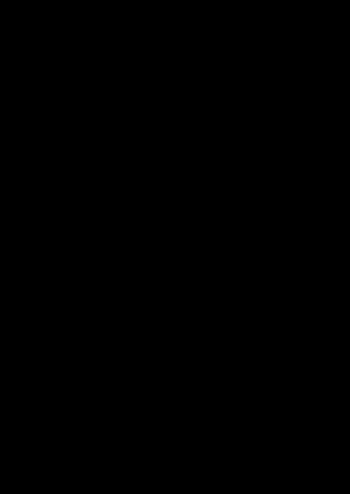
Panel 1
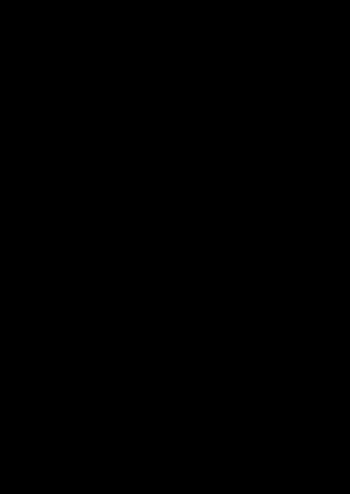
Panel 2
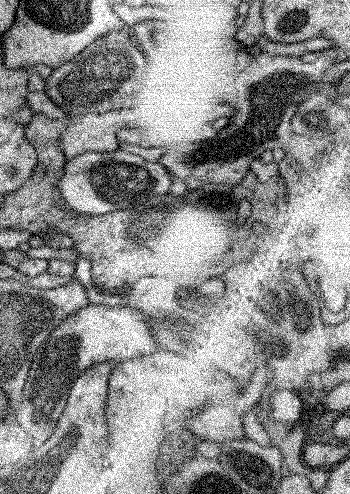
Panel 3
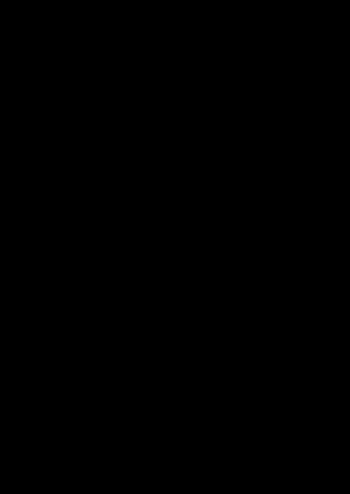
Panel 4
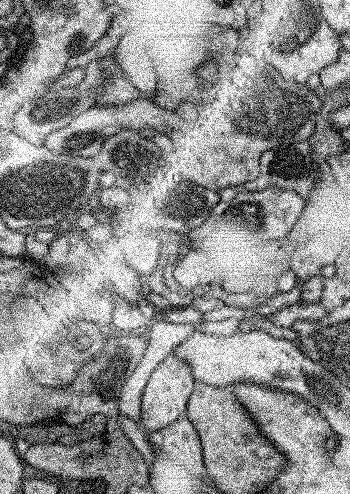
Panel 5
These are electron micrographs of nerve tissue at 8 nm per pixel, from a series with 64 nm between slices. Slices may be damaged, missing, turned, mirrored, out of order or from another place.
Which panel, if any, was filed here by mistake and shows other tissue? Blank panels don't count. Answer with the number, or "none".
none

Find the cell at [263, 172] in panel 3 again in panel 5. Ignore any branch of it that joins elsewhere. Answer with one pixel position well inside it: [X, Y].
[112, 197]

